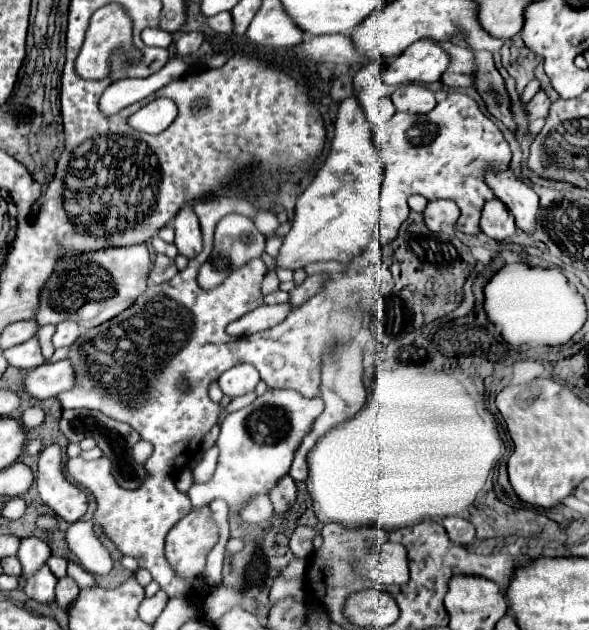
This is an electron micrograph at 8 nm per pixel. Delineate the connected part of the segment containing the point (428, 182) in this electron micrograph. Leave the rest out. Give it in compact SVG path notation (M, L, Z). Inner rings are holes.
M450 92L428 114L396 112L380 130L374 132L374 142L386 162L386 178L382 186L380 208L380 244L396 238L400 224L406 218L406 198L422 194L428 200L448 198L460 208L460 218L454 228L464 234L478 234L480 210L494 194L484 182L484 173L496 166L505 170L512 153L498 126L480 112L478 104L458 92Z

